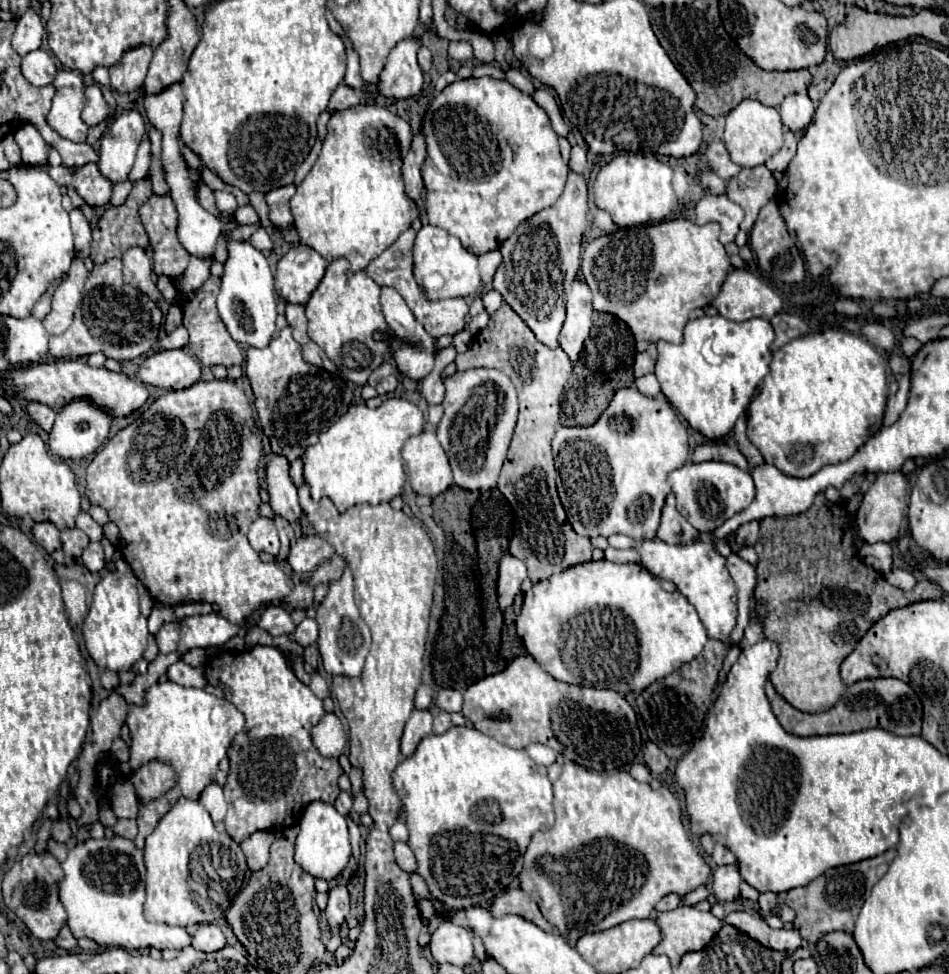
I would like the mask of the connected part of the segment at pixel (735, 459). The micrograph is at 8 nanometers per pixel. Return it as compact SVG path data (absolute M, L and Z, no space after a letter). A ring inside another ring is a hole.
M724 442L702 444L694 450L692 462L706 462L706 460L722 460L722 462L730 462L734 466L740 466L742 470L748 470L748 462L742 456L742 452L736 446L730 446Z

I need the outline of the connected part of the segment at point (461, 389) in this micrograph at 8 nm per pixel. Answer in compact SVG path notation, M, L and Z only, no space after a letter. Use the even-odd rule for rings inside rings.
M488 368L458 372L446 378L444 386L444 418L438 424L438 440L450 458L454 482L464 486L464 490L490 490L498 482L498 474L516 426L516 390L506 374ZM472 394L474 400L470 400Z

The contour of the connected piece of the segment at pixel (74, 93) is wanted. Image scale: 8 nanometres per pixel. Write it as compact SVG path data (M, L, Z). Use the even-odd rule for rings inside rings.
M60 70L54 80L56 96L48 112L48 124L70 142L84 142L88 126L82 122L80 112L84 106L84 82L76 70Z

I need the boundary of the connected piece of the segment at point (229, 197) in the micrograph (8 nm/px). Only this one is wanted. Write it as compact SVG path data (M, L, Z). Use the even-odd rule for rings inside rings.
M216 190L214 196L216 196L216 206L218 206L218 210L228 212L228 214L234 214L234 212L236 212L238 202L236 202L236 196L234 196L234 194L230 194L230 192L218 192L218 190Z

